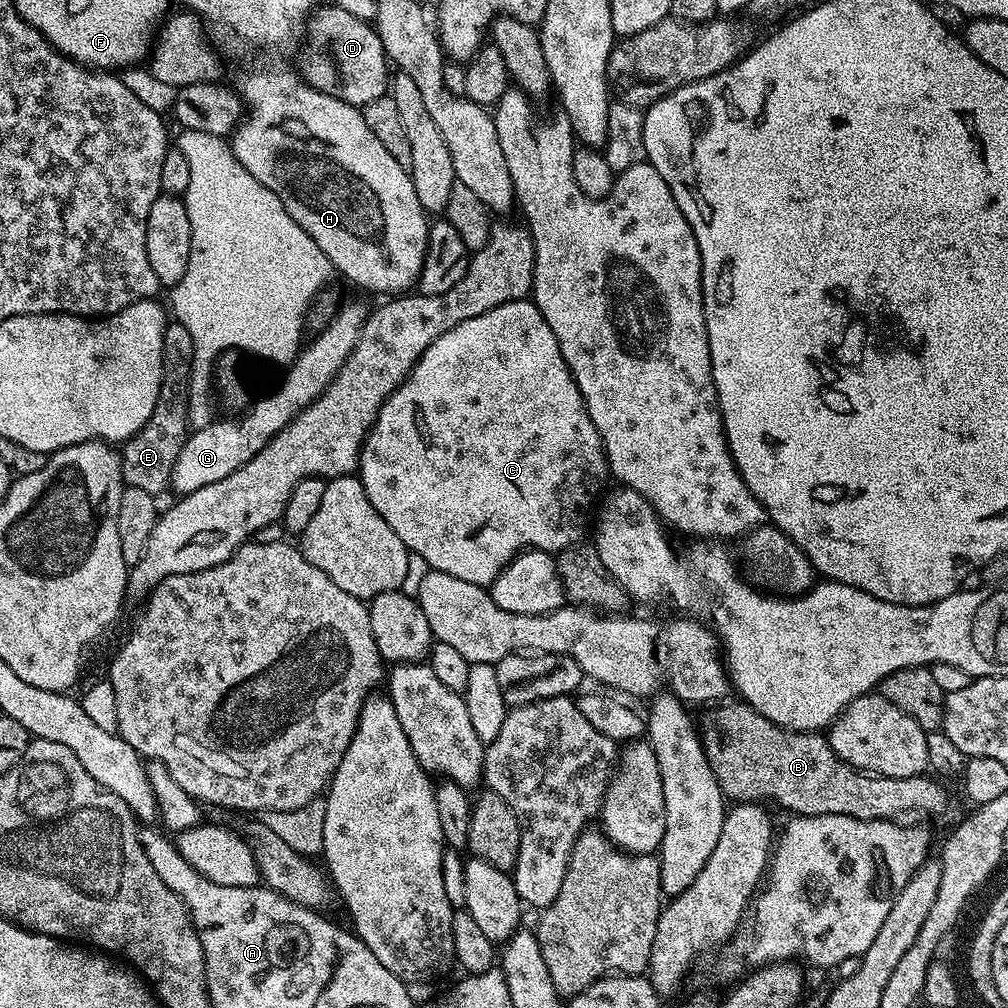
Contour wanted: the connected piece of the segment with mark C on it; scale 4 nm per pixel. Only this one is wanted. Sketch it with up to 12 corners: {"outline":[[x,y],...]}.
{"outline":[[531,299],[426,346],[358,475],[429,569],[581,543],[604,443]]}

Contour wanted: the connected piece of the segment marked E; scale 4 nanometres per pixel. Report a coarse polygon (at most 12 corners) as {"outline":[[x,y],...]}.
{"outline":[[183,383],[160,389],[154,414],[123,441],[127,487],[159,497],[190,435]]}

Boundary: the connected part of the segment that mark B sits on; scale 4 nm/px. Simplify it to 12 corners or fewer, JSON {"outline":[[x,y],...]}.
{"outline":[[743,702],[704,720],[729,801],[797,816],[920,822],[948,796],[921,774],[852,768],[823,735]]}

